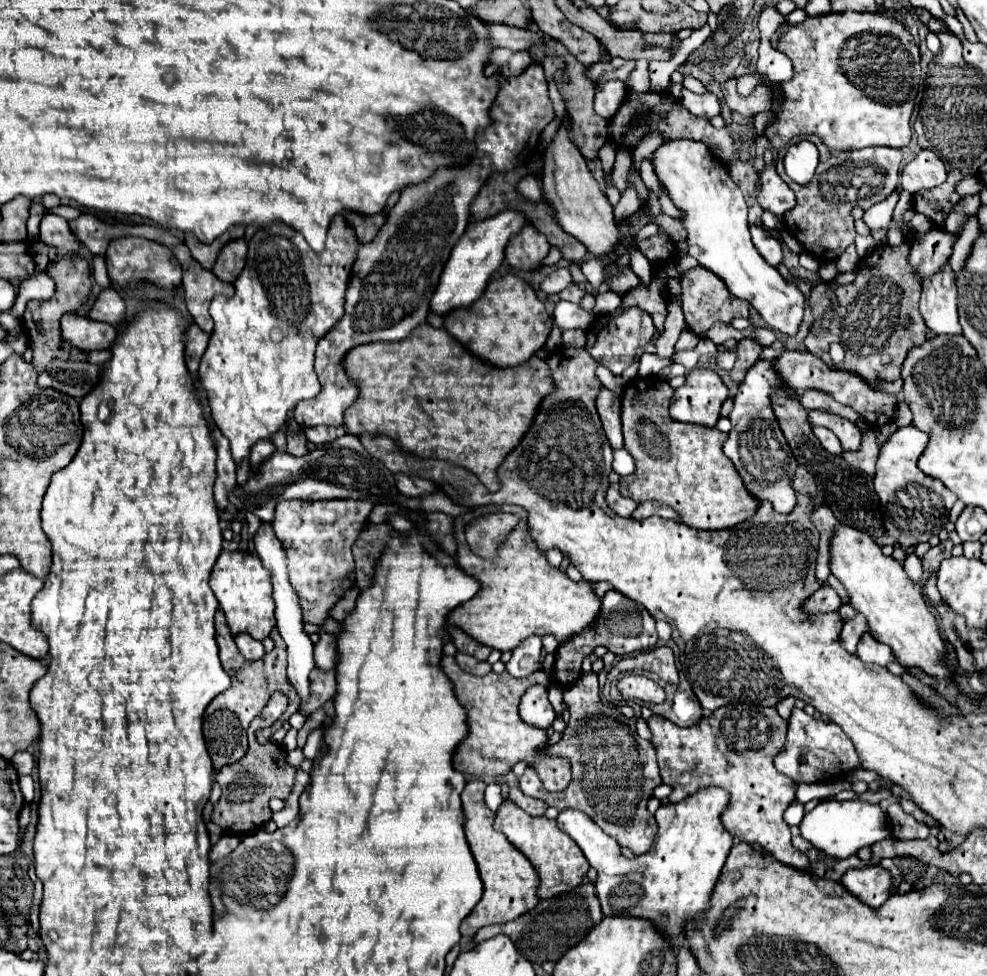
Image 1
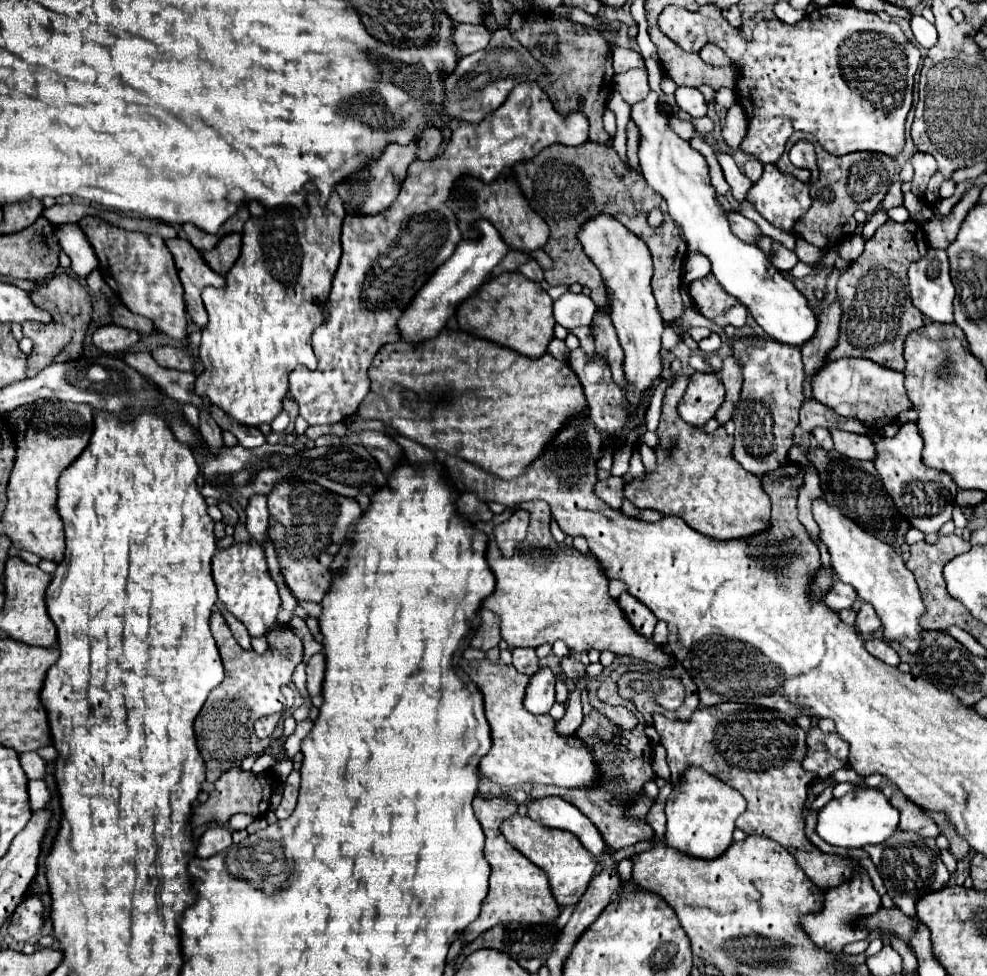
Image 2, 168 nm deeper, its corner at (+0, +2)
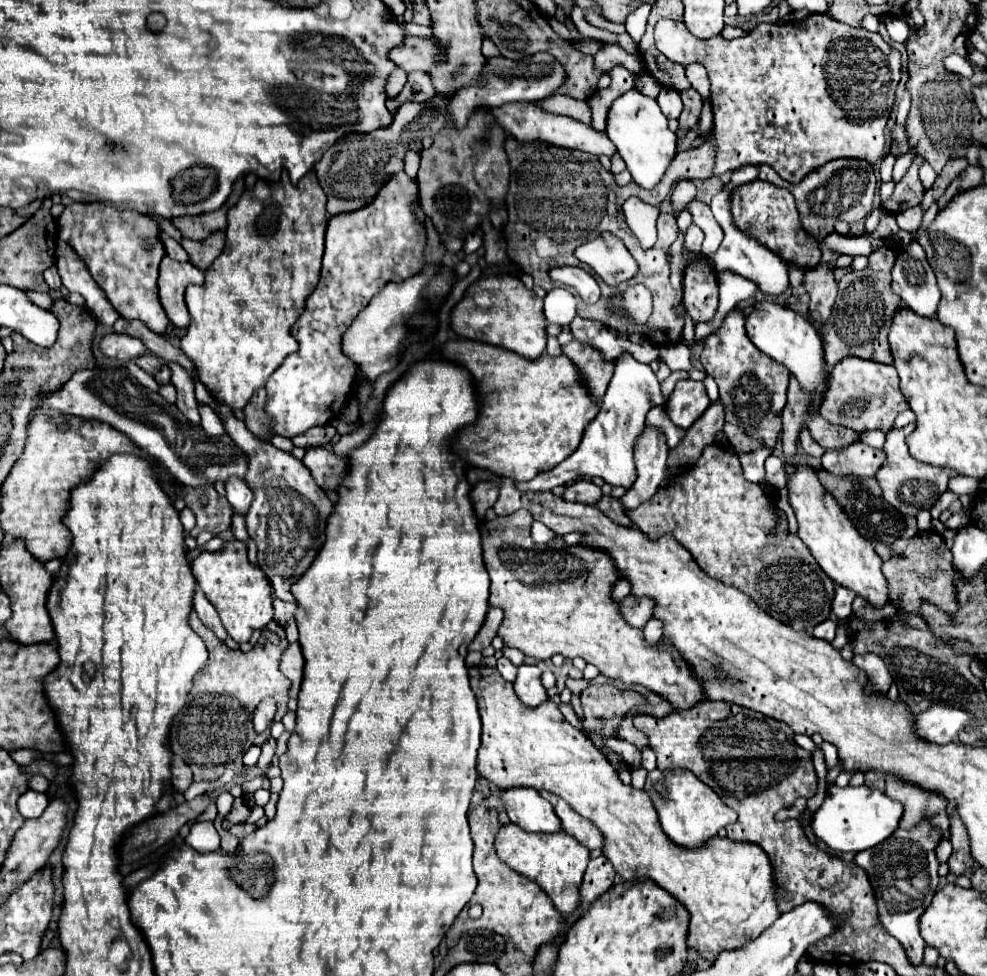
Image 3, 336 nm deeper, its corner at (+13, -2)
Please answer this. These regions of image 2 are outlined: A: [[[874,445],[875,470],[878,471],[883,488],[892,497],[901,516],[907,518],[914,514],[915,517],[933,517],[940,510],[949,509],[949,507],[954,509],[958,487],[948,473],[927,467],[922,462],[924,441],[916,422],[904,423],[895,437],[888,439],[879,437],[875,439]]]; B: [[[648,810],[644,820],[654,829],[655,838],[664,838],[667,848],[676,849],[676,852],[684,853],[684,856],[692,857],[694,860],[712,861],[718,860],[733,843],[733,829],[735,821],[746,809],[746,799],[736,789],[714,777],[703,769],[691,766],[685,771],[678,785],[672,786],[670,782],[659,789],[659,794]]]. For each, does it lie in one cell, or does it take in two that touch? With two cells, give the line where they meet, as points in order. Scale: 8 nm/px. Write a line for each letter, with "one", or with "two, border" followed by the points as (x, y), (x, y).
A: one
B: two, border (673, 786), (663, 808), (666, 817), (663, 837)

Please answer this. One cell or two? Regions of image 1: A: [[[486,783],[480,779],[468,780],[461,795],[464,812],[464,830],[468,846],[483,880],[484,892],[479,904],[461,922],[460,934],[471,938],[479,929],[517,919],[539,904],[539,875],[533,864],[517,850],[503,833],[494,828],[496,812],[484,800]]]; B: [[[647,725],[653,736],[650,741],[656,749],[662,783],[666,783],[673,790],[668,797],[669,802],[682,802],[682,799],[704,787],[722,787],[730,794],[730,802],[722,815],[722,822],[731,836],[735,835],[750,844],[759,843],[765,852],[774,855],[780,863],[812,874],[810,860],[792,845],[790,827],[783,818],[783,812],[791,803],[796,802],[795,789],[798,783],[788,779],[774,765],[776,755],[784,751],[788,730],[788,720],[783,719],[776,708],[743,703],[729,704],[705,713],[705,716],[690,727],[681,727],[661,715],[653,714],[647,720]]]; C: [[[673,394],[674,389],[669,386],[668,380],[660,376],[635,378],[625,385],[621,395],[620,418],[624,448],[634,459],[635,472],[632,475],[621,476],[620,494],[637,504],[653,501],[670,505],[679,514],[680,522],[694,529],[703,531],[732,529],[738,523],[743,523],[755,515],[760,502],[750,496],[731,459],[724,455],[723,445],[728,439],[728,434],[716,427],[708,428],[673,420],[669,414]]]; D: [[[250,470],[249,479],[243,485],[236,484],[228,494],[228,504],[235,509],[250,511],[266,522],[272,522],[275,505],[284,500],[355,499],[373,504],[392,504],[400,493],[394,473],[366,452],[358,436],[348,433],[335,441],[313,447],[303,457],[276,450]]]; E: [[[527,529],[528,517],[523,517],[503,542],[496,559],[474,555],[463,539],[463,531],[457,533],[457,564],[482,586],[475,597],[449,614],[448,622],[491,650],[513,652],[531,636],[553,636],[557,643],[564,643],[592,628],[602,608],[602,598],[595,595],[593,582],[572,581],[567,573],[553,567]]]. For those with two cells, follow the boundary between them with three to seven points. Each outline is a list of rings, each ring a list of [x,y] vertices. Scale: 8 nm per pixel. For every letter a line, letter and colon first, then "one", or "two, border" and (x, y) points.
A: one
B: one
C: one
D: one
E: one

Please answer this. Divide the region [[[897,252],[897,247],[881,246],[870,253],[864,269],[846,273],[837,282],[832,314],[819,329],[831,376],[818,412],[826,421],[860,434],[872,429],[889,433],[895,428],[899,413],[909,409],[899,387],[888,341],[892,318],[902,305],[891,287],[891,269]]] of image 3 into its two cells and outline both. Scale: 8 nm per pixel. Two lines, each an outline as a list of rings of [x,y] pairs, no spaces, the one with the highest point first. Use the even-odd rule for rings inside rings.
[[[881,246],[877,251],[870,253],[864,269],[850,271],[837,282],[837,299],[832,314],[819,329],[828,368],[834,368],[839,361],[848,356],[893,364],[888,332],[894,314],[902,305],[900,297],[893,293],[891,287],[891,269],[897,252],[897,247]]]
[[[848,356],[830,370],[829,388],[818,412],[832,424],[843,425],[860,434],[872,429],[889,433],[895,428],[895,420],[899,413],[909,409],[900,390],[899,376],[893,364]]]

